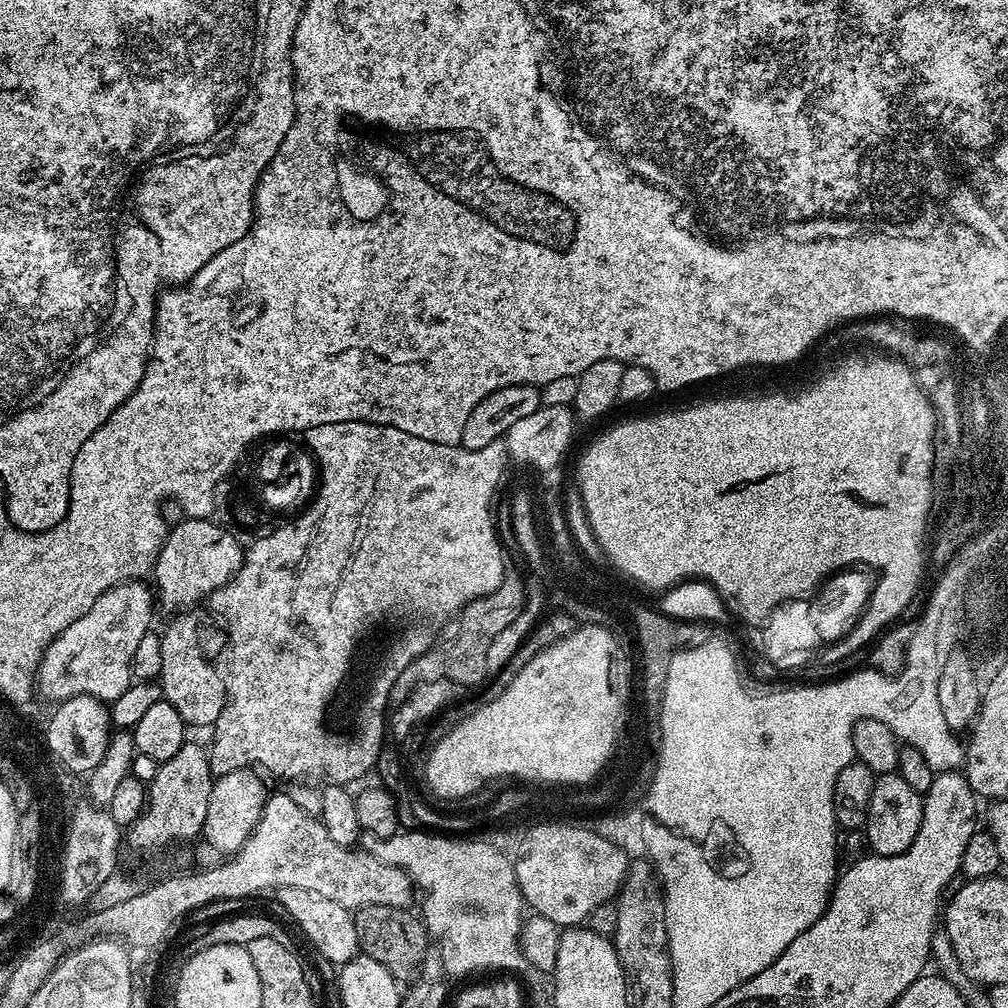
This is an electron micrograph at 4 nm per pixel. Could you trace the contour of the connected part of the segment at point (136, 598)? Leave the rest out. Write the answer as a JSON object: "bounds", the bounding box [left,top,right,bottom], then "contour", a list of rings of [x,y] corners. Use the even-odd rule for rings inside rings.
{"bounds":[38,582,154,702],"contour":[[[125,582],[107,588],[103,594],[56,639],[40,660],[38,692],[51,702],[75,696],[92,696],[111,702],[132,687],[132,659],[138,642],[153,627],[154,592],[144,582]]]}

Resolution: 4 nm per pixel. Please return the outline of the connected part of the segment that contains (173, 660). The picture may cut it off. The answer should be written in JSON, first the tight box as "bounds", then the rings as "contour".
{"bounds":[158,614,228,729],"contour":[[[180,614],[175,617],[176,620],[172,625],[169,626],[165,632],[162,632],[160,636],[160,641],[162,642],[162,670],[160,671],[158,677],[158,683],[160,685],[160,691],[162,693],[163,699],[166,699],[170,702],[170,706],[174,706],[174,710],[178,710],[178,714],[182,714],[182,718],[184,719],[185,725],[191,726],[192,724],[196,728],[208,728],[211,729],[213,725],[215,725],[216,719],[222,714],[222,710],[224,709],[224,705],[228,702],[228,684],[226,683],[225,677],[224,680],[219,676],[218,673],[212,669],[212,664],[210,661],[204,657],[204,644],[200,641],[200,624],[198,621],[192,617],[192,614]]]}

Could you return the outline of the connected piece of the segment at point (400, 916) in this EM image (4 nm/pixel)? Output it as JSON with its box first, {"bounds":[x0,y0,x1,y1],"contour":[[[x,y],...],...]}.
{"bounds":[354,906,430,982],"contour":[[[366,906],[354,912],[360,952],[374,958],[374,962],[382,962],[397,982],[405,982],[419,970],[430,945],[430,937],[423,923],[417,917],[415,920],[410,913],[390,906]]]}

